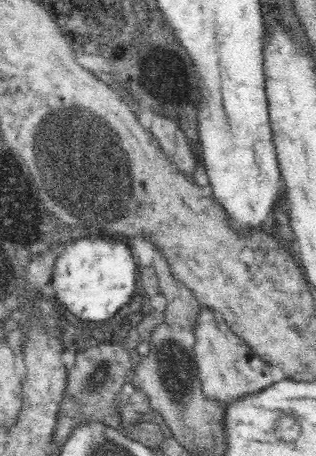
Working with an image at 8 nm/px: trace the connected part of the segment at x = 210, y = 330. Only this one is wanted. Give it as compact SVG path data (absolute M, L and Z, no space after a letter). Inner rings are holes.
M200 306L197 316L194 353L201 389L211 401L216 400L224 406L242 398L242 395L260 392L272 382L271 366L264 363L252 349L230 330L225 318L210 307Z

